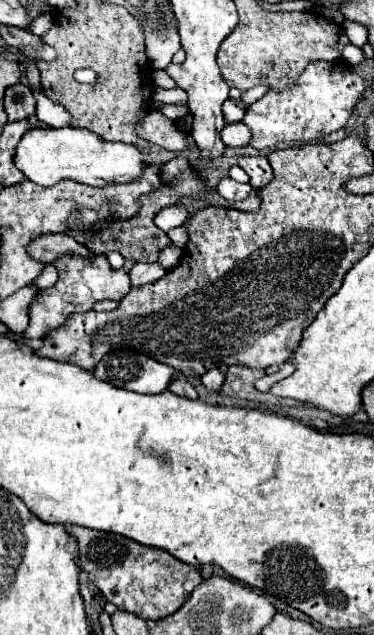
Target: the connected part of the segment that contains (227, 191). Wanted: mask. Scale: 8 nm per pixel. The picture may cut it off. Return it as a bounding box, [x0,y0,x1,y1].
[217,178,253,202]

